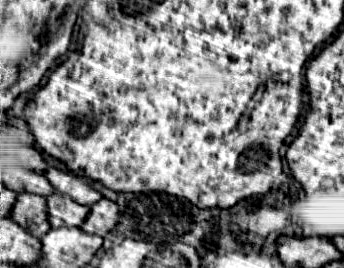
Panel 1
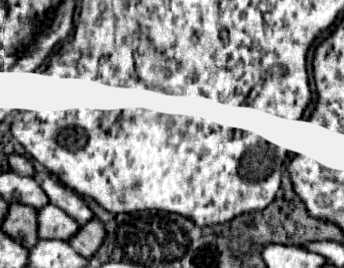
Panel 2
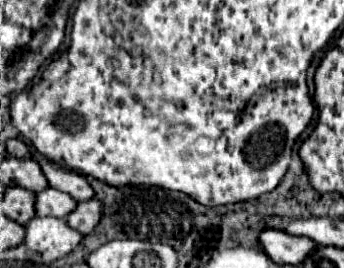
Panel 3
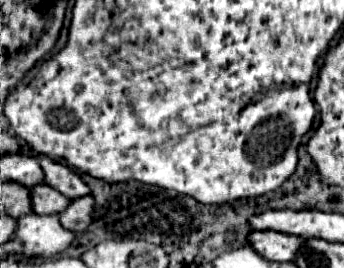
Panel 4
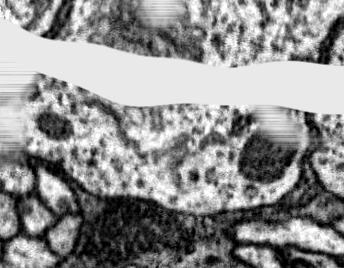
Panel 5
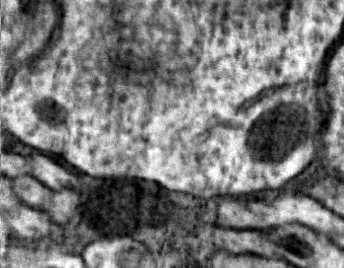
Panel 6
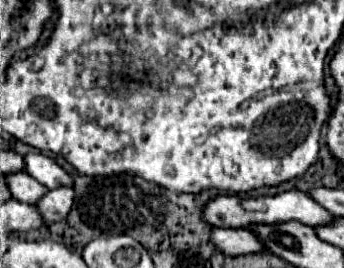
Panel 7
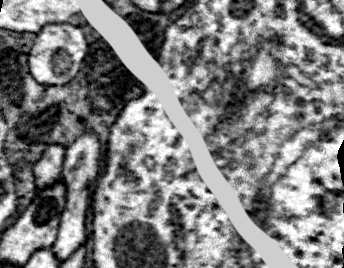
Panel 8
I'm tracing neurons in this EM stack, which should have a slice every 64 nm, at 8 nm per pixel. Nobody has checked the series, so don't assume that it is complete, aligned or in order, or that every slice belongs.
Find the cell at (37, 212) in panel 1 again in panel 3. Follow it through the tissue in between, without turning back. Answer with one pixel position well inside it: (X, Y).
(19, 204)

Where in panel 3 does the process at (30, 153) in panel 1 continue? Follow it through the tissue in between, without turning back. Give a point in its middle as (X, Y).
(20, 150)

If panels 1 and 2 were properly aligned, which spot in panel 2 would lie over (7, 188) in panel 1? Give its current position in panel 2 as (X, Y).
(4, 201)

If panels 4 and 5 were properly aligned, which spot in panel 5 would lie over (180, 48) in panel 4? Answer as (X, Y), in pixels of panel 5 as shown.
(187, 20)

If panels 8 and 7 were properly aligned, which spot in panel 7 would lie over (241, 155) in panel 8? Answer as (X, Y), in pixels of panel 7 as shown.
(183, 67)

